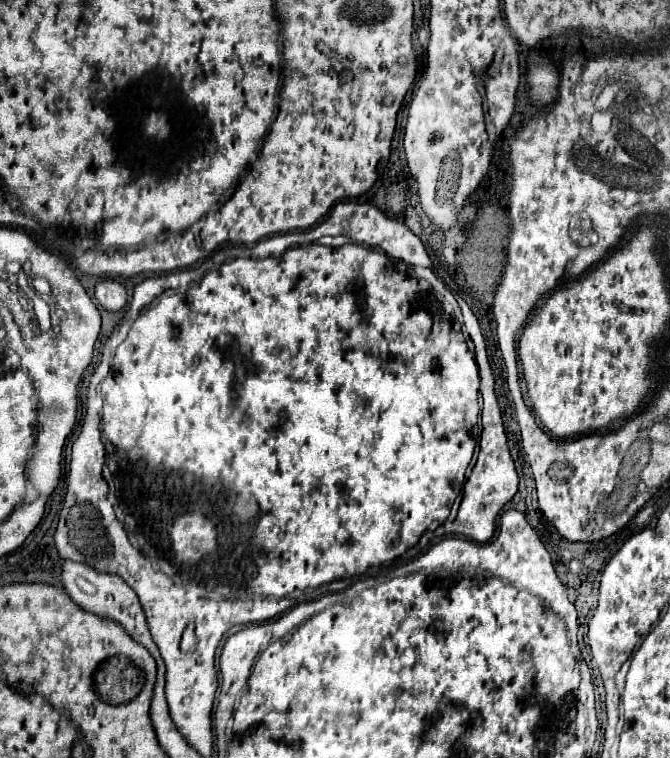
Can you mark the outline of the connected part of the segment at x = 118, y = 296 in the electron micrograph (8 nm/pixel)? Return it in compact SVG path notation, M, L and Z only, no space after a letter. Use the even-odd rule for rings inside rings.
M100 280L96 284L96 300L108 312L120 312L126 306L126 288L114 280Z

